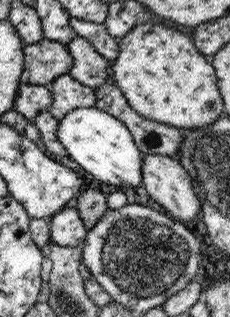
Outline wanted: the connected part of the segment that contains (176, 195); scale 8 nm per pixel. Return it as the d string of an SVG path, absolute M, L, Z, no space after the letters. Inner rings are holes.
M143 153L141 165L142 190L147 196L153 198L166 212L166 214L181 222L191 222L195 216L199 218L200 204L195 196L195 189L191 186L191 181L185 169L178 163L176 158L171 158L155 153Z

